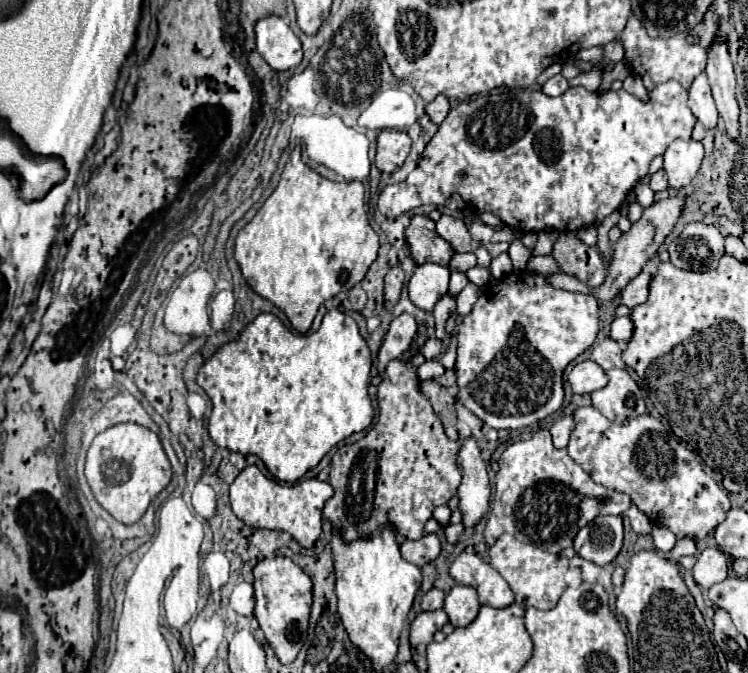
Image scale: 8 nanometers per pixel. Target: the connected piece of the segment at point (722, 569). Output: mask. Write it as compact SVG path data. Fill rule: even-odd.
M704 548L696 556L692 574L694 580L708 590L710 586L722 582L728 576L728 558L718 548Z

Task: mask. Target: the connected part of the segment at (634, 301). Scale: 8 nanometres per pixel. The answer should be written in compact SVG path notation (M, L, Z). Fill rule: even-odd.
M640 272L640 274L620 292L620 304L624 304L624 306L638 306L638 304L646 302L650 280L652 280L652 274Z

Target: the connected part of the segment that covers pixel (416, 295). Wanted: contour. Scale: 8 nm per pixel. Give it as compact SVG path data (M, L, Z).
M426 262L418 266L408 284L410 300L414 302L414 306L424 312L432 312L434 304L448 292L448 278L450 270L440 264Z

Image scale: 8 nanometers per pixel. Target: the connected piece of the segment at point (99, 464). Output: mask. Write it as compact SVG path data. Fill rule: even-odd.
M126 422L94 438L86 456L86 478L104 510L122 524L134 524L144 516L148 504L168 486L172 470L160 438L140 424Z

